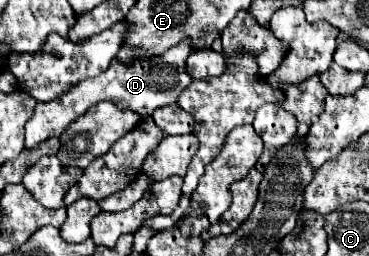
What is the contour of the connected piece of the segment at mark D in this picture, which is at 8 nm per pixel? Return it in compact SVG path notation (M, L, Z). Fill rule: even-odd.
M185 39L179 45L171 47L165 55L161 57L153 57L153 59L139 59L133 61L131 65L123 65L117 59L109 65L109 69L97 77L79 81L77 85L73 85L73 89L69 89L67 93L63 93L61 97L49 101L49 103L37 103L33 117L27 121L25 125L25 147L33 149L37 147L41 141L47 141L49 137L61 137L61 133L65 131L65 127L69 123L73 123L77 117L85 115L85 111L99 103L99 101L113 101L119 109L131 109L139 115L151 115L157 107L165 107L177 101L177 97L181 95L181 91L193 81L189 77L189 73L185 71L185 59L191 53L191 43ZM39 129L43 133L43 137L39 137Z

